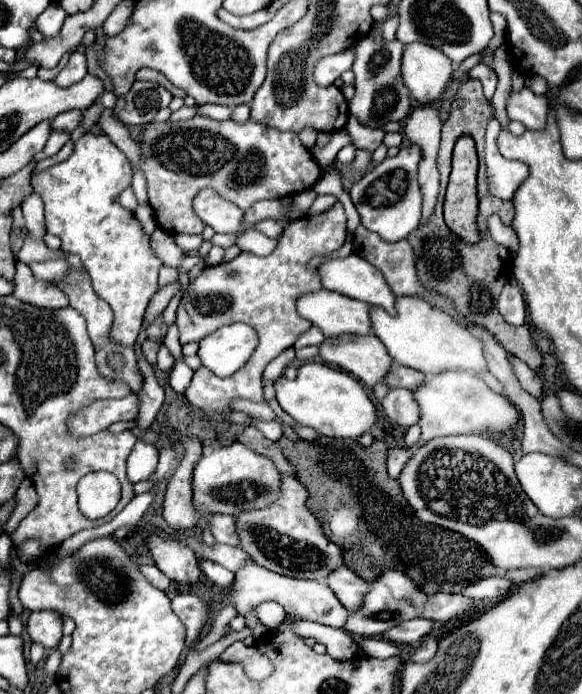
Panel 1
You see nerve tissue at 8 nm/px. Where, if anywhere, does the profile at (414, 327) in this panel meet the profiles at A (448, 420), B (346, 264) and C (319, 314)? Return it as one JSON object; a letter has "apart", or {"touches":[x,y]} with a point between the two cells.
{"A":{"touches":[437,372]},"B":{"touches":[385,309]},"C":{"touches":[370,319]}}

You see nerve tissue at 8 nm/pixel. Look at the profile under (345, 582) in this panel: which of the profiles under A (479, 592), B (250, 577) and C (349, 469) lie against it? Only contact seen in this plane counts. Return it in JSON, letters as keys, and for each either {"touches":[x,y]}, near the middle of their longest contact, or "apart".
{"A":"apart","B":{"touches":[335,596]},"C":{"touches":[356,573]}}

